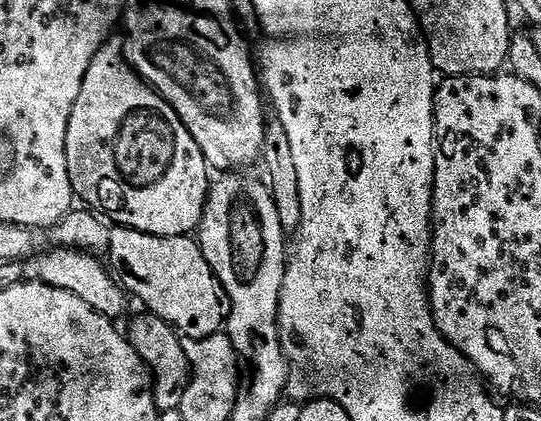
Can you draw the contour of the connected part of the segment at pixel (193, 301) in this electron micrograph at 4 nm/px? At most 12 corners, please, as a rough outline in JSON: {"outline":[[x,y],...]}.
{"outline":[[109,228],[107,264],[185,340],[227,324],[192,235]]}

